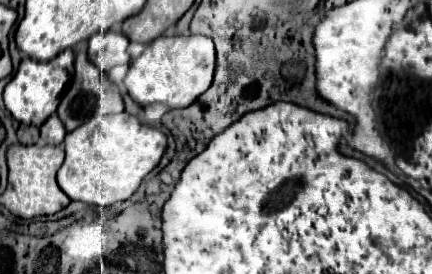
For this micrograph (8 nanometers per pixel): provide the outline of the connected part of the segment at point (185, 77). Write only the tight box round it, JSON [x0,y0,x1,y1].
[124,36,216,108]

